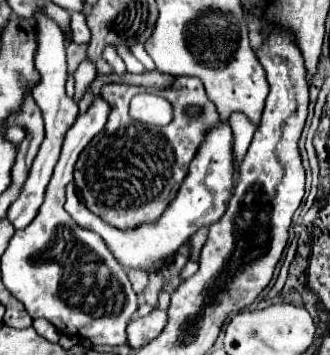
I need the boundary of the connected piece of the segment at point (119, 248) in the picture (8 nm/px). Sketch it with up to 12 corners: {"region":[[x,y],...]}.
{"region":[[228,123],[208,131],[158,223],[116,231],[74,183],[66,211],[126,269],[158,269],[216,223],[236,167]]}

